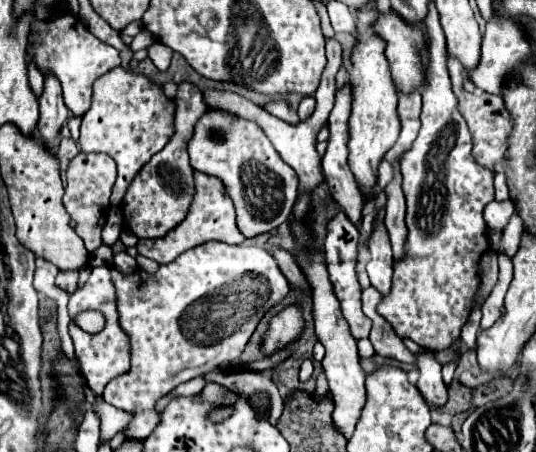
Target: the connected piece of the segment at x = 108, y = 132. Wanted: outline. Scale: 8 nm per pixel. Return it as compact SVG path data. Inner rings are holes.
M118 67L102 75L94 83L92 107L82 117L80 127L80 149L84 153L106 153L118 165L118 177L112 187L112 205L120 205L128 185L136 177L142 165L146 165L152 155L162 151L174 133L174 103L162 93L160 87L152 85L144 75L134 75L132 71Z

